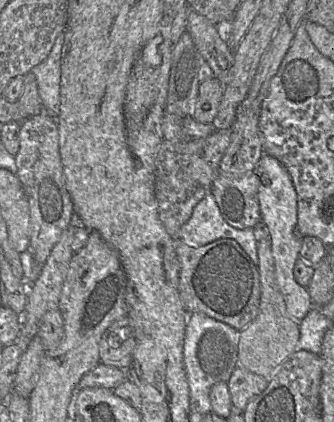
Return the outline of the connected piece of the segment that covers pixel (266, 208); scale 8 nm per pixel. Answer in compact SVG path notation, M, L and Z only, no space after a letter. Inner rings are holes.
M263 153L254 171L259 177L258 199L261 222L268 230L276 283L284 297L288 314L296 321L301 321L313 307L313 303L307 287L301 286L295 280L293 272L302 247L302 237L297 230L297 193L290 175L273 156Z

